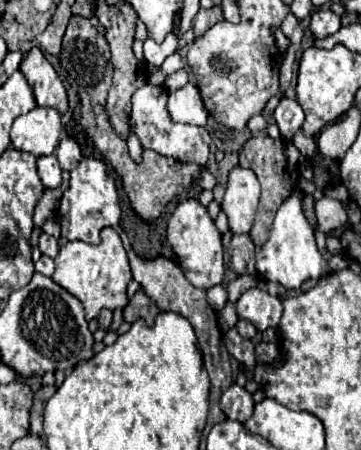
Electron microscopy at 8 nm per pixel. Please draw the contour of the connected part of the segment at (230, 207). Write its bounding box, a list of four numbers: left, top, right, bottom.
[222,167,260,233]

